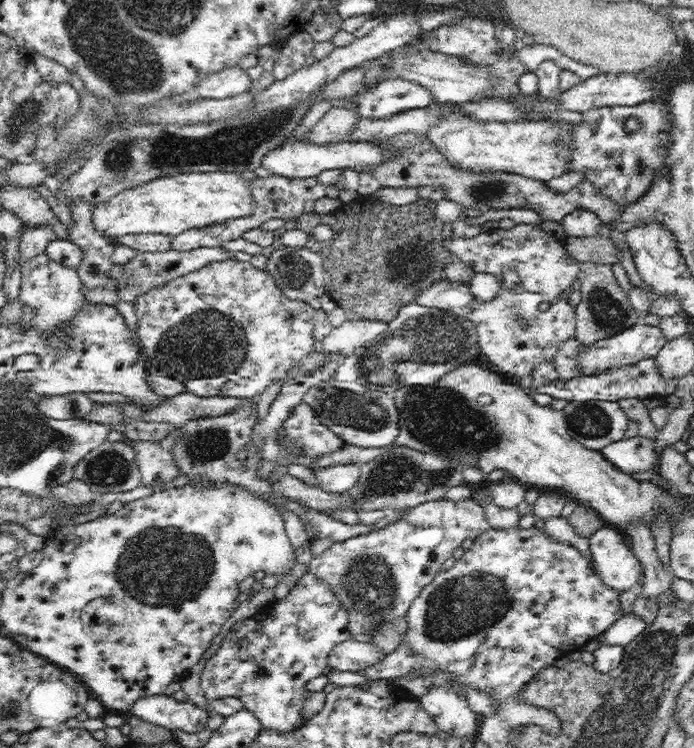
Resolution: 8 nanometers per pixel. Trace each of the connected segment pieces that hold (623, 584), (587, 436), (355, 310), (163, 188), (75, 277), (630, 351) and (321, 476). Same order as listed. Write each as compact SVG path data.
M605 524L589 538L594 560L593 564L595 564L596 570L598 570L597 573L602 576L604 583L623 591L637 581L640 561L632 552L626 536L622 536L618 530L610 527L608 524Z
M573 400L563 411L572 438L597 451L605 444L625 438L632 432L630 422L617 402Z
M361 195L354 198L352 202L342 202L334 212L328 214L309 213L295 219L294 228L302 228L310 232L310 238L315 238L314 230L320 224L331 226L333 235L332 244L324 249L323 266L327 275L326 292L328 295L346 311L348 320L382 320L386 323L392 322L402 308L408 304L416 303L434 284L446 279L447 267L456 254L450 252L444 245L446 238L454 236L454 223L438 215L438 203L428 197L420 197L416 202L409 205L389 203L380 199L378 195Z
M179 172L124 188L109 199L96 201L91 204L91 221L98 234L111 240L142 233L175 237L190 228L246 216L252 209L249 183L241 173Z
M46 251L28 257L23 262L22 277L20 300L36 308L36 317L33 322L44 331L49 331L54 325L70 318L83 303L79 270L52 259Z
M638 321L624 332L590 346L586 354L580 354L580 363L584 367L584 374L592 376L624 363L657 356L666 342L660 325L650 326Z
M346 464L332 466L322 470L315 470L318 487L327 492L338 494L352 491L361 478L360 464Z

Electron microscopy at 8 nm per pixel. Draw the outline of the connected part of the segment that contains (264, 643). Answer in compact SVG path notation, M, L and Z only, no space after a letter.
M311 569L297 580L284 598L273 601L253 616L244 618L228 628L228 632L220 638L214 655L206 658L204 662L201 675L204 694L207 699L236 697L244 708L259 718L262 727L291 729L296 726L301 698L306 692L303 690L304 683L324 674L330 651L353 636L350 624L350 614L340 593Z

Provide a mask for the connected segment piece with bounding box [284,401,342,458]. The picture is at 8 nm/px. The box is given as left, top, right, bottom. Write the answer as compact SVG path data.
M306 401L293 408L284 422L286 431L304 447L310 457L324 456L341 445L341 438L320 418L316 408Z

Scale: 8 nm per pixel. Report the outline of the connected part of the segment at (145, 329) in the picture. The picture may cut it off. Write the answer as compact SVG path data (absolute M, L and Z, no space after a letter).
M233 256L224 257L220 260L211 260L202 268L185 273L167 280L164 284L155 285L147 291L141 292L134 297L134 314L136 314L135 337L141 353L146 359L148 374L156 374L171 378L179 382L184 391L204 396L258 396L274 381L285 378L298 360L306 358L314 352L316 336L314 336L314 308L306 301L294 299L284 294L278 287L273 275L265 268L257 268L251 260L240 261Z

